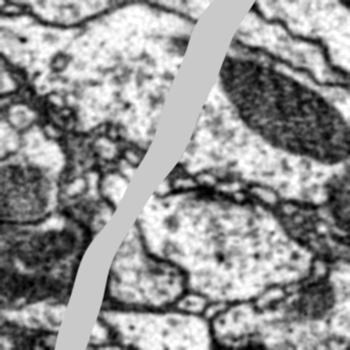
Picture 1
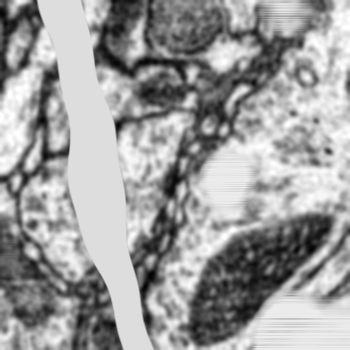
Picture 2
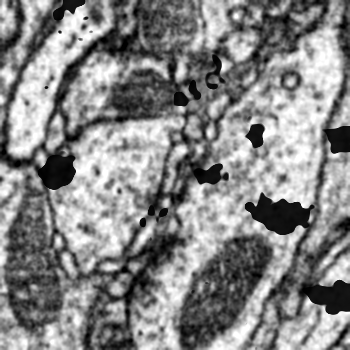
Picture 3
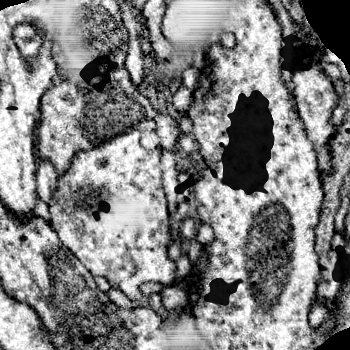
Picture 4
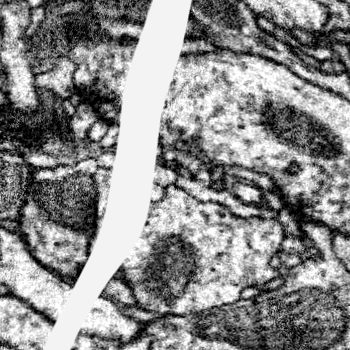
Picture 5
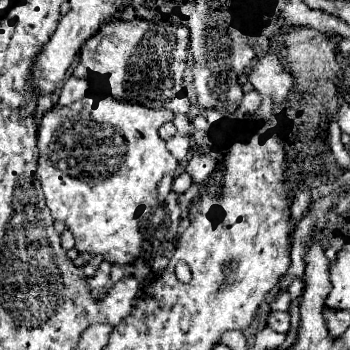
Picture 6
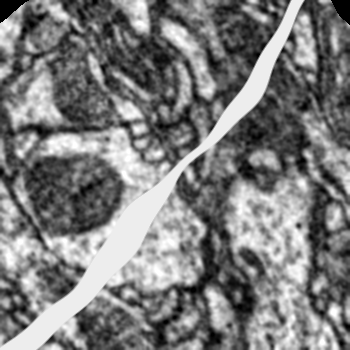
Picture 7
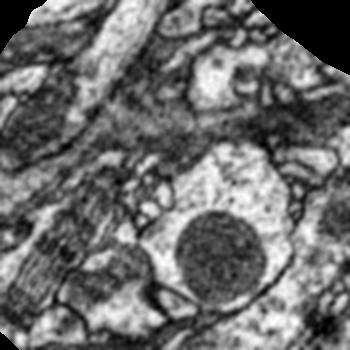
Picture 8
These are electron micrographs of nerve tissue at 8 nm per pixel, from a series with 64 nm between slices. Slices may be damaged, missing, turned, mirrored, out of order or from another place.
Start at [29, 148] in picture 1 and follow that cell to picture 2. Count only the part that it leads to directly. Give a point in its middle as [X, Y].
[193, 27]

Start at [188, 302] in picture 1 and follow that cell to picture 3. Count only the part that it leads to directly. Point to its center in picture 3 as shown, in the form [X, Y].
[56, 136]

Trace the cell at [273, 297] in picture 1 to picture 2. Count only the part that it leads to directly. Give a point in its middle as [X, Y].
[32, 252]

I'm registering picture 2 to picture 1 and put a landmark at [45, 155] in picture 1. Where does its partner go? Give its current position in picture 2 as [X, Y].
[223, 59]

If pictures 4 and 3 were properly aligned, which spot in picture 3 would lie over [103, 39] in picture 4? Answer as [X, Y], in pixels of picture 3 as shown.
[173, 21]

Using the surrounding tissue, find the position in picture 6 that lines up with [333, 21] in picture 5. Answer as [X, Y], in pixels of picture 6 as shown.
[329, 326]

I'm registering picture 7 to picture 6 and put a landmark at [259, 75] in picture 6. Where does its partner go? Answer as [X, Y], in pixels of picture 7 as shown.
[165, 31]

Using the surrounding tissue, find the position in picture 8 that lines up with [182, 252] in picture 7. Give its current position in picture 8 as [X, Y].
[243, 164]

